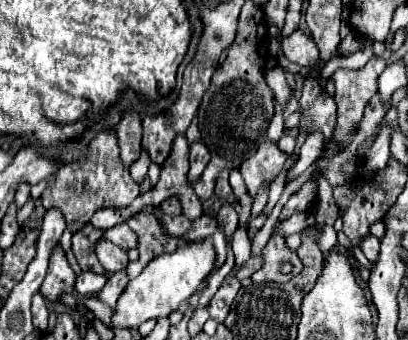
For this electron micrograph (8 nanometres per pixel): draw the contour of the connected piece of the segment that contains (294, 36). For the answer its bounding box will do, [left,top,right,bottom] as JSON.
[281,29,319,67]

